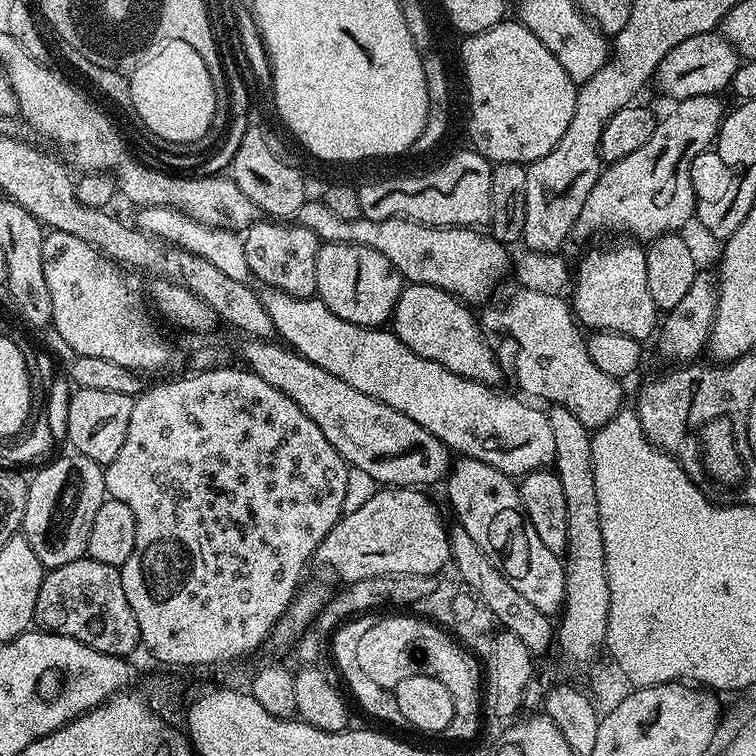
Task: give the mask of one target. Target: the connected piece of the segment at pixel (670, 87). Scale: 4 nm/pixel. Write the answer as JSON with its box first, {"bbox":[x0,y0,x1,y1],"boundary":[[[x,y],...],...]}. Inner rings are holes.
{"bbox":[654,30,742,102],"boundary":[[[713,30],[706,34],[694,34],[694,38],[686,38],[686,42],[678,42],[670,54],[662,58],[656,67],[654,84],[657,84],[668,96],[673,96],[673,101],[679,102],[695,96],[714,96],[724,91],[731,85],[734,74],[739,70],[742,57],[736,48],[719,31]]]}

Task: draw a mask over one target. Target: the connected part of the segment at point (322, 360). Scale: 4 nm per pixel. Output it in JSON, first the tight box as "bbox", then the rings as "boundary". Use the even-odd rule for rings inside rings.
{"bbox":[262,288,554,478],"boundary":[[[270,288],[263,293],[262,299],[264,309],[272,319],[275,335],[293,352],[305,356],[314,362],[314,366],[322,366],[322,370],[342,378],[342,382],[354,386],[354,390],[362,390],[362,394],[370,394],[370,398],[378,398],[378,402],[386,402],[386,406],[394,406],[394,410],[406,414],[406,418],[414,418],[418,426],[430,430],[430,434],[437,436],[453,453],[469,460],[486,462],[486,466],[494,466],[494,470],[502,470],[513,478],[548,468],[553,463],[554,434],[550,434],[548,413],[543,407],[525,402],[519,395],[507,396],[499,392],[499,387],[459,376],[438,362],[430,362],[430,358],[414,354],[414,350],[410,350],[410,346],[403,344],[390,330],[363,328],[354,322],[346,322],[346,318],[338,318],[338,314],[334,314],[334,310],[327,308],[318,298],[298,298]]]}

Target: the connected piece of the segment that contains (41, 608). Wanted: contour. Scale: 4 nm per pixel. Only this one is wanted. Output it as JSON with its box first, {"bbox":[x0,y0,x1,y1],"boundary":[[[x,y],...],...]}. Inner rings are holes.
{"bbox":[34,554,141,658],"boundary":[[[86,554],[79,560],[66,562],[66,566],[45,571],[34,614],[34,624],[39,631],[74,638],[102,654],[128,658],[135,648],[141,647],[138,618],[134,618],[134,610],[130,610],[130,602],[126,602],[120,569],[92,560]]]}

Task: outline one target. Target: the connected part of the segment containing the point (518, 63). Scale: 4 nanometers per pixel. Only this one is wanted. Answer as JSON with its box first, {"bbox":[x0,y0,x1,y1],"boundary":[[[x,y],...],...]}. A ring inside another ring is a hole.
{"bbox":[460,18,578,166],"boundary":[[[508,18],[492,28],[465,35],[460,60],[468,79],[471,147],[493,165],[527,166],[550,154],[562,134],[566,134],[566,126],[574,118],[578,86],[536,35],[526,30],[524,24],[512,20]]]}

